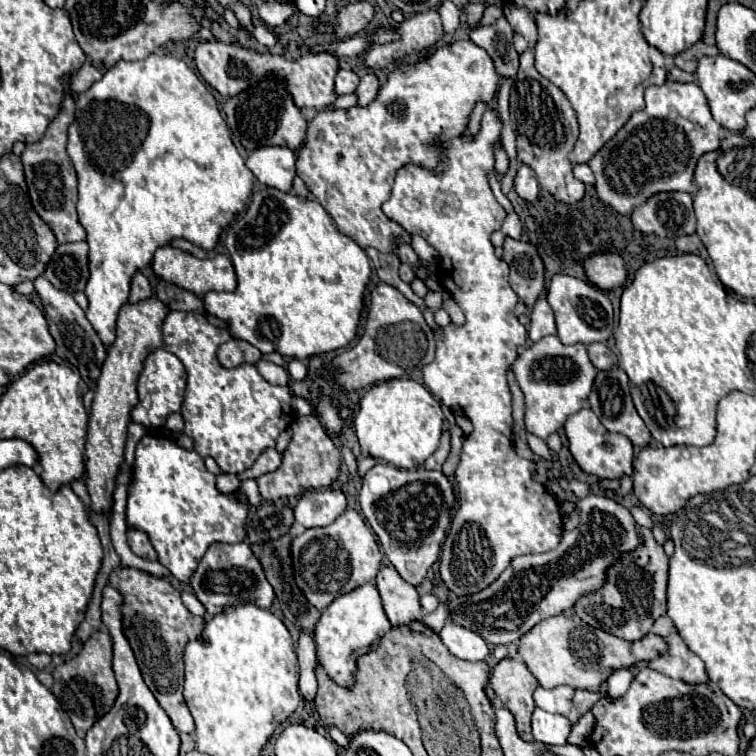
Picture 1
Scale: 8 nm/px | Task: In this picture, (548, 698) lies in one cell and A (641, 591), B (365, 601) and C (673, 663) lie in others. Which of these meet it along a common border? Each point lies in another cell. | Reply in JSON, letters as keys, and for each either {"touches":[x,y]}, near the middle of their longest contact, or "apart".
{"A":"apart","B":"apart","C":"apart"}

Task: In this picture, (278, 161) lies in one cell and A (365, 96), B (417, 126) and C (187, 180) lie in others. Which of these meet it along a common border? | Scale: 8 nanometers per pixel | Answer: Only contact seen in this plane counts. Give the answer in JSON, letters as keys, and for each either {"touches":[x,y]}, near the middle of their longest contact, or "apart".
{"A":"apart","B":{"touches":[295,163]},"C":{"touches":[249,169]}}

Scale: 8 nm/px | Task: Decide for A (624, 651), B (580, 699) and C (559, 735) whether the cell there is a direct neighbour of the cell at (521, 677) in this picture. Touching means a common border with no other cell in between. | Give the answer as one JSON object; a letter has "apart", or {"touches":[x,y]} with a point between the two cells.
{"A":{"touches":[529,670]},"B":"apart","C":{"touches":[530,724]}}

